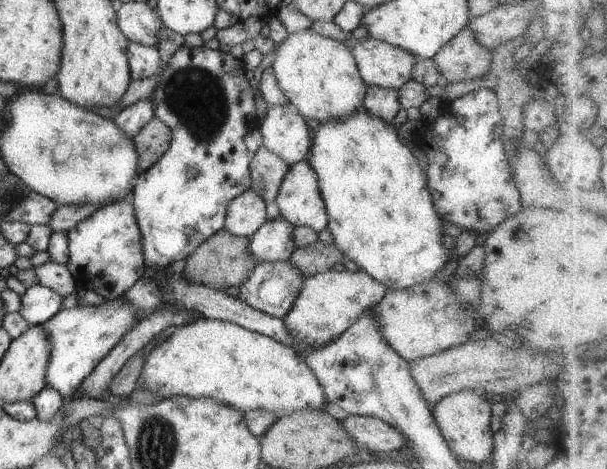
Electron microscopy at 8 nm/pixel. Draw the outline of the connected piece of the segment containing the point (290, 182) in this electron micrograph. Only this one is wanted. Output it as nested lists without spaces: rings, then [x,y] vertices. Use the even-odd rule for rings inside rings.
[[[307,160],[290,166],[274,202],[279,207],[279,218],[294,228],[305,226],[319,234],[328,226],[317,178]]]

